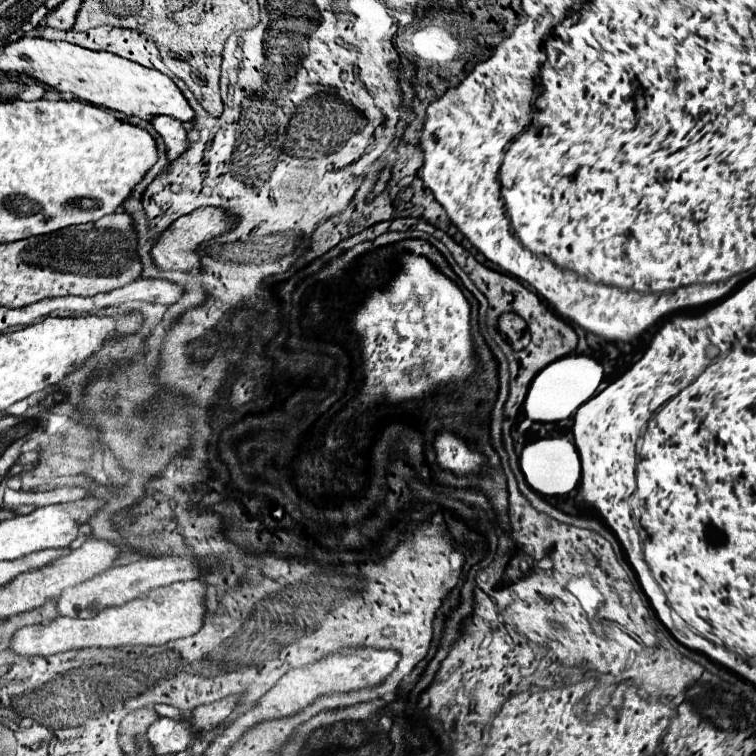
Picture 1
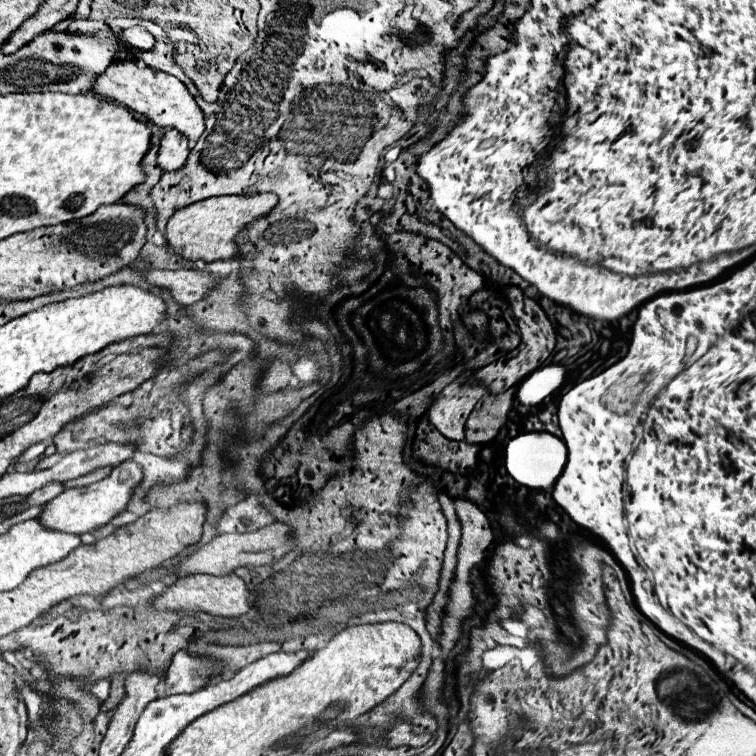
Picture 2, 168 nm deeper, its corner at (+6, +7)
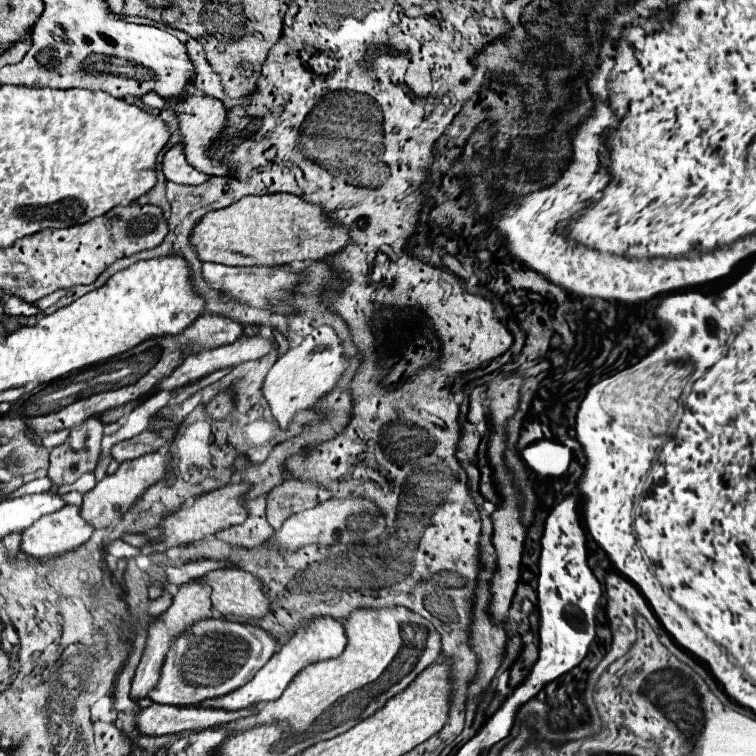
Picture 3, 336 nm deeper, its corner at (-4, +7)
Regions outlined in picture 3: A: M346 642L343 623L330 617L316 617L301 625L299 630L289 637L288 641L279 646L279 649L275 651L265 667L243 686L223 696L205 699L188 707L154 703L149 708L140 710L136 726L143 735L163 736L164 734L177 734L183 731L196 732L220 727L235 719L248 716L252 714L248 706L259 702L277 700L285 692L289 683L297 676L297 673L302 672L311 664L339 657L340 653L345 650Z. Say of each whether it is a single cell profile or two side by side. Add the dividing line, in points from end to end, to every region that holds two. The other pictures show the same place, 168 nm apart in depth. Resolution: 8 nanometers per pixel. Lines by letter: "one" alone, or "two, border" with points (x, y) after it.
A: two, border (188, 706), (214, 707), (227, 710), (247, 708)

